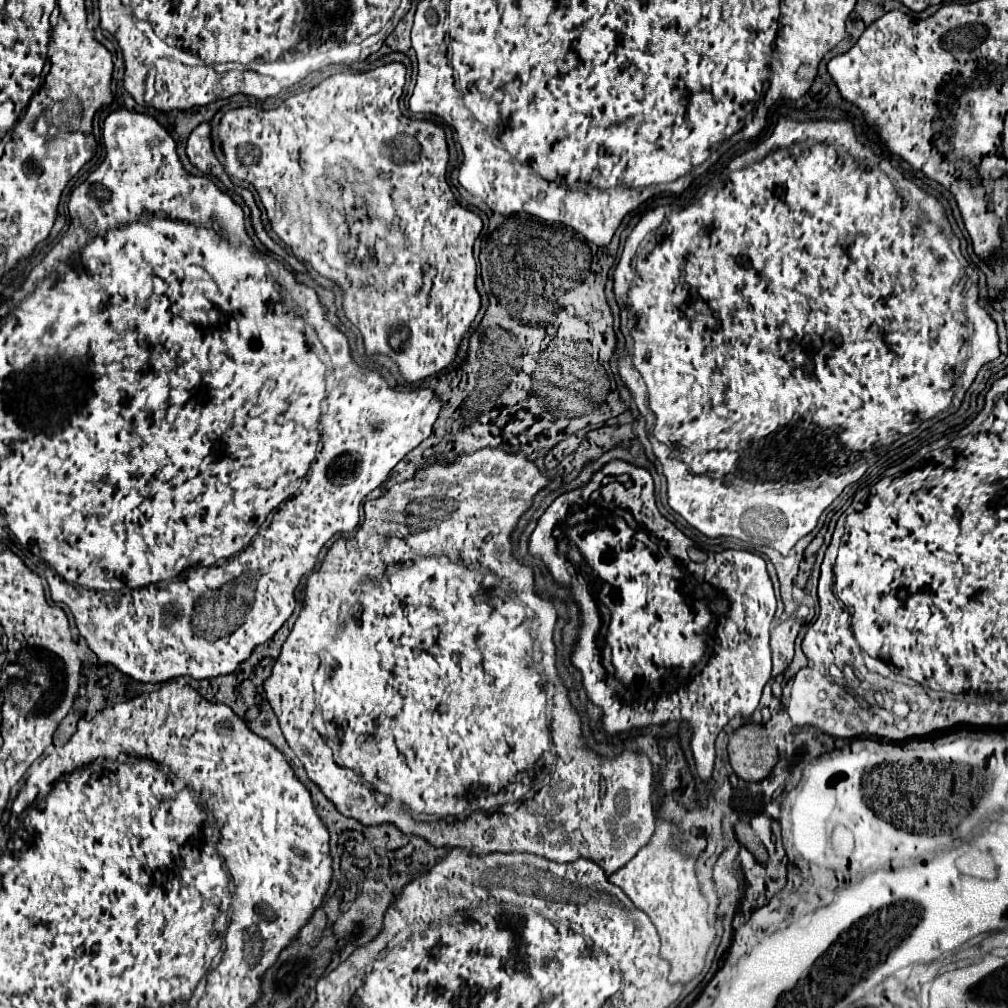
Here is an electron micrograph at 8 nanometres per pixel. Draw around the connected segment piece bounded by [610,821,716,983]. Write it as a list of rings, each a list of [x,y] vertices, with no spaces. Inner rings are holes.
[[[658,821],[656,831],[646,847],[642,847],[634,859],[630,859],[618,873],[610,875],[610,881],[624,889],[624,893],[632,899],[632,903],[646,911],[654,921],[662,947],[660,955],[670,961],[670,981],[688,983],[696,977],[704,967],[704,957],[716,931],[706,921],[708,903],[698,889],[698,881],[694,875],[694,859],[684,857],[672,843],[672,835],[676,827]],[[698,951],[698,953],[694,953]]]

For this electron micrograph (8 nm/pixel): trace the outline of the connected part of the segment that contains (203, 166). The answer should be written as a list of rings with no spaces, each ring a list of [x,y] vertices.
[[[200,123],[188,137],[188,145],[186,145],[186,155],[190,159],[190,163],[200,171],[200,173],[208,173],[216,179],[220,179],[224,183],[224,187],[234,189],[234,185],[230,183],[228,175],[224,173],[224,167],[220,165],[220,161],[216,159],[214,151],[212,151],[212,143],[210,143],[210,125],[208,123]]]

